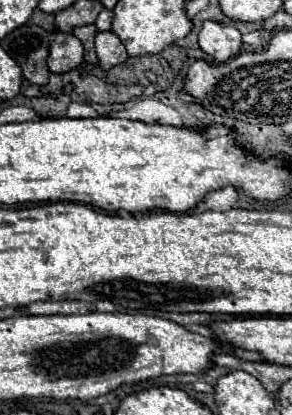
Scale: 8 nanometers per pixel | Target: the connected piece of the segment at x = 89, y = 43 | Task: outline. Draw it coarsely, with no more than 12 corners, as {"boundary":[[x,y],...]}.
{"boundary":[[75,27],[75,37],[83,41],[85,61],[97,65],[97,27]]}

